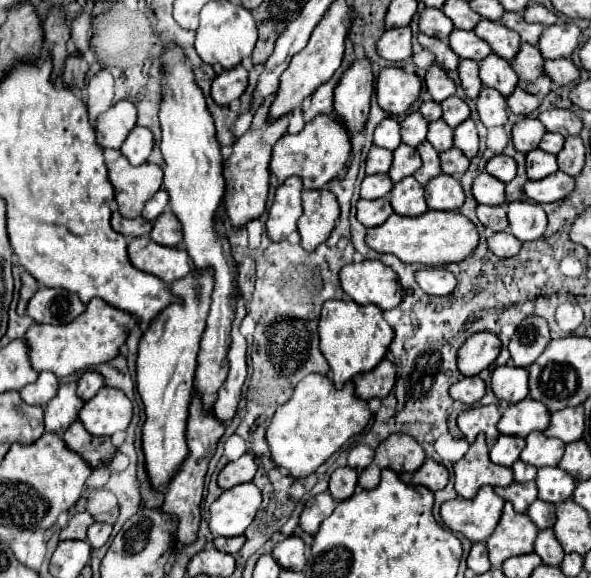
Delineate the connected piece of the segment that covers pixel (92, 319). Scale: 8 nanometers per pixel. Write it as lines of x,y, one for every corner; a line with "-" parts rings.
92,299
86,305
86,311
68,325
30,327
30,331
24,335
30,347
30,363
38,373
52,371
56,377
66,377
76,371
86,371
92,365
108,363
114,357
118,357
120,347
128,339
130,325
132,325
132,317
126,311
106,305
106,301
102,299

